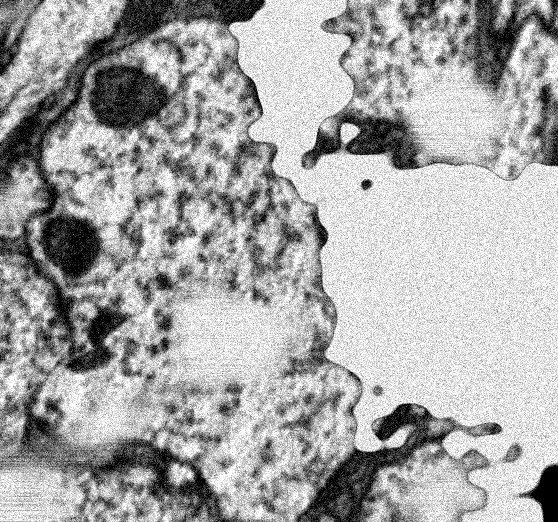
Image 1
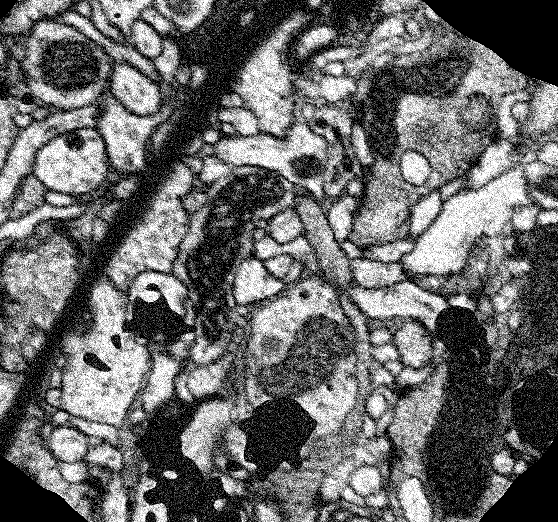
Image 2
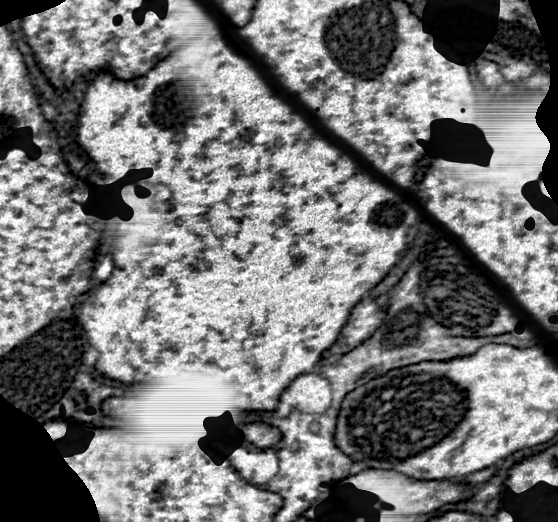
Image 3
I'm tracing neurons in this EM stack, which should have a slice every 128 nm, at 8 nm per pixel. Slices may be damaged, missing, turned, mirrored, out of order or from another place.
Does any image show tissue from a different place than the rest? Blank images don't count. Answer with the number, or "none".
2

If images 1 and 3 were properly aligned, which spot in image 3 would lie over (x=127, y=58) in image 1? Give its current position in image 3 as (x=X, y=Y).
(x=399, y=34)

